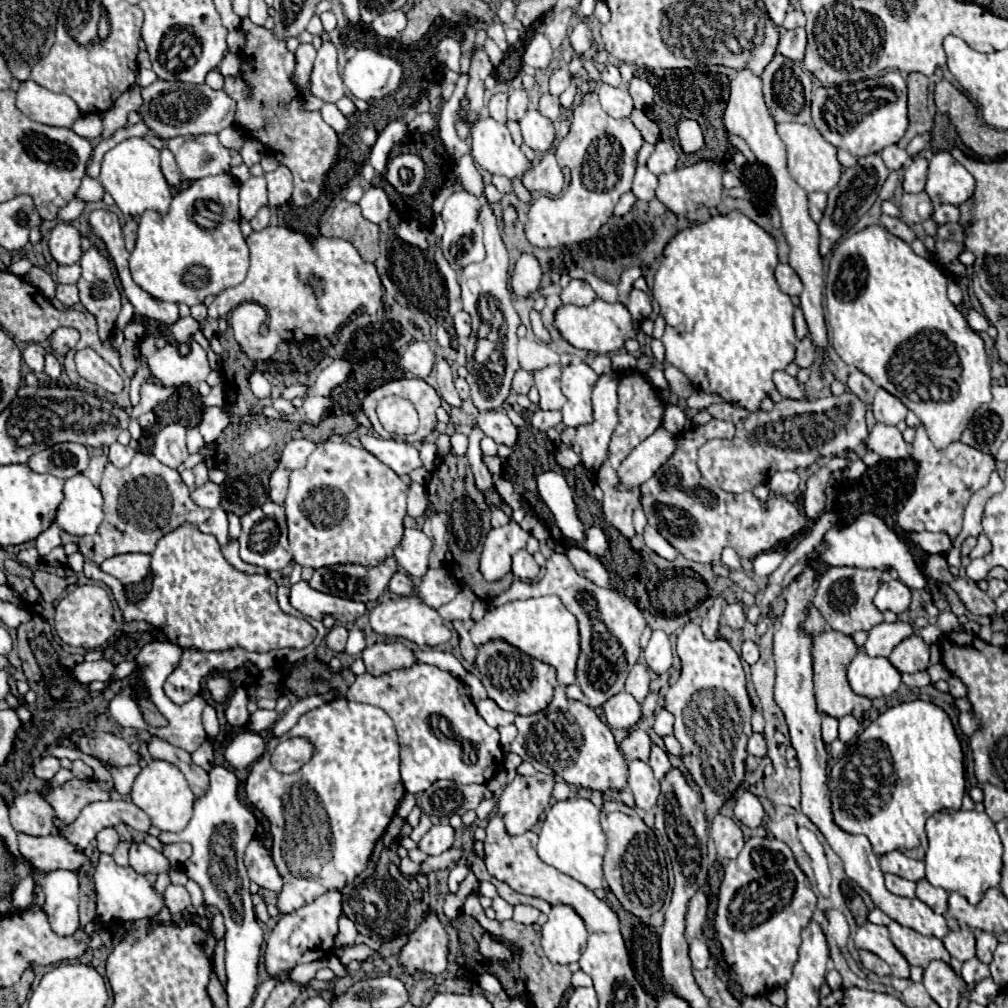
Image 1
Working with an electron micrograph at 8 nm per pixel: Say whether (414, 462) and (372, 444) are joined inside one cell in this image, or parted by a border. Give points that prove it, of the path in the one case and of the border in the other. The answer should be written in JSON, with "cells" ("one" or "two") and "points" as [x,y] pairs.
{"cells":"one","points":[[397,451]]}

